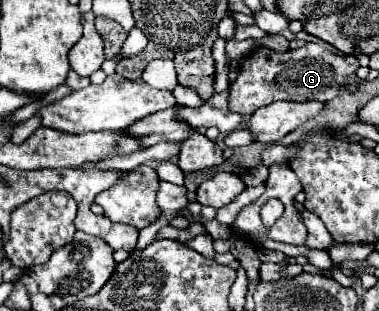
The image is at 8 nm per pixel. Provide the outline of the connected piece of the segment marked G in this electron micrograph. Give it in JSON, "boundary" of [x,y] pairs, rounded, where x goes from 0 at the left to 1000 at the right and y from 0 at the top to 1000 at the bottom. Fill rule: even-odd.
{"boundary":[[[807,138],[786,164],[718,170],[697,151],[675,151],[639,190],[628,254],[607,280],[602,344],[633,370],[665,370],[681,344],[702,344],[723,325],[871,325],[892,305],[923,248],[945,222],[939,183],[887,177],[855,138]]]}

